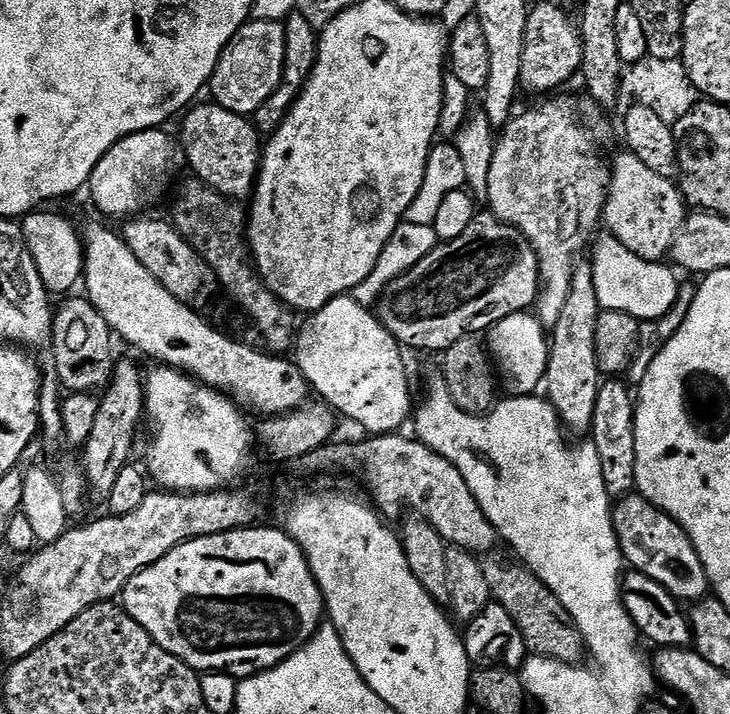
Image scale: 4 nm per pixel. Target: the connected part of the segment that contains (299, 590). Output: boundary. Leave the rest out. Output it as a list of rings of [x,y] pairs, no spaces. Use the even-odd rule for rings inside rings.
[[[264,527],[235,528],[232,532],[194,538],[190,542],[178,545],[174,550],[170,550],[170,554],[166,554],[166,558],[154,562],[154,566],[143,568],[138,574],[134,574],[134,578],[130,578],[130,582],[122,593],[124,611],[129,612],[147,630],[154,638],[154,642],[158,642],[158,646],[162,646],[162,650],[174,654],[183,664],[189,664],[191,668],[195,668],[197,673],[221,672],[235,678],[243,678],[255,676],[257,672],[266,672],[269,668],[278,666],[283,660],[290,658],[290,654],[297,652],[320,629],[326,616],[326,609],[324,596],[316,584],[316,579],[310,570],[307,558],[304,557],[303,550],[297,546],[287,531],[281,530],[279,527],[277,527],[278,529]]]

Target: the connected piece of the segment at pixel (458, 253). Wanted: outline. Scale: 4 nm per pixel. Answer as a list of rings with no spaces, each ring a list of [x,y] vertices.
[[[484,210],[476,214],[470,222],[466,230],[463,231],[458,238],[452,241],[437,243],[436,248],[430,254],[426,254],[426,258],[422,258],[422,262],[418,262],[418,266],[414,266],[410,270],[406,270],[406,274],[402,274],[394,282],[390,282],[390,286],[380,295],[378,301],[378,317],[385,330],[396,339],[397,343],[405,349],[421,348],[424,352],[436,352],[442,354],[450,346],[454,346],[454,342],[458,342],[463,336],[474,336],[477,334],[487,333],[498,322],[502,322],[502,318],[506,318],[515,312],[528,312],[535,305],[536,297],[540,295],[540,271],[538,270],[538,258],[535,250],[532,249],[532,243],[525,238],[523,234],[513,228],[510,224],[501,224],[491,211]]]

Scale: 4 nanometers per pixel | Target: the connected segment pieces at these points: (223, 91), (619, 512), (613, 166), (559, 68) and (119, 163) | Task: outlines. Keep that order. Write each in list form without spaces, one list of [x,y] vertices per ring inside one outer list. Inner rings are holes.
[[[253,20],[242,25],[238,34],[230,38],[226,50],[218,58],[218,66],[214,66],[214,74],[210,81],[211,99],[218,106],[230,110],[239,116],[252,117],[278,90],[278,82],[282,82],[282,70],[286,62],[286,30],[278,20]]]
[[[629,494],[617,499],[612,510],[612,525],[620,543],[620,555],[627,563],[628,560],[632,563],[631,567],[635,571],[646,574],[646,578],[654,578],[654,582],[658,582],[671,596],[681,602],[695,602],[709,595],[708,575],[694,542],[690,542],[679,522],[670,518],[658,506],[651,504],[645,496]]]
[[[624,150],[610,164],[608,201],[604,203],[603,227],[626,250],[638,254],[638,258],[660,262],[672,251],[674,238],[682,230],[686,219],[686,201],[679,187],[669,177],[654,174],[650,166],[638,162],[634,153]]]
[[[560,4],[531,5],[526,22],[526,46],[522,50],[520,82],[525,93],[552,92],[580,71],[582,42],[577,21]]]
[[[148,129],[136,132],[134,135],[124,136],[106,152],[99,160],[98,166],[92,171],[88,183],[88,191],[95,206],[106,216],[114,216],[118,220],[135,217],[137,214],[149,211],[163,196],[172,176],[180,168],[183,169],[185,158],[183,145],[172,135],[163,129]]]

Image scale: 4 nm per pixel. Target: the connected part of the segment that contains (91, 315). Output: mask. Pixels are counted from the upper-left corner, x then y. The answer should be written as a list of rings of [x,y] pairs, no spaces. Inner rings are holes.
[[[83,295],[68,300],[55,309],[52,318],[52,342],[50,362],[56,368],[56,376],[69,393],[99,393],[112,381],[112,371],[116,368],[117,353],[112,353],[114,333],[106,318]]]

